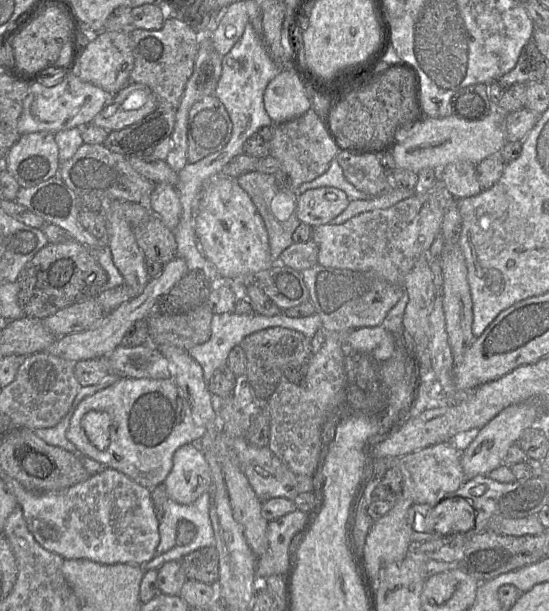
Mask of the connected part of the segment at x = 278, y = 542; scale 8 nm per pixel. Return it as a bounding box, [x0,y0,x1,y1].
[256,509,315,580]

